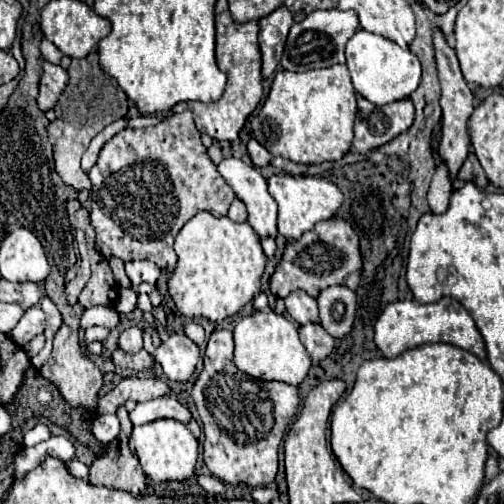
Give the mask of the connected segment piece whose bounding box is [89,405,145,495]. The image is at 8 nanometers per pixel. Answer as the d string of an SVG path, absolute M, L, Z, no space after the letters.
M125 405L117 407L115 415L121 421L121 433L115 441L109 443L107 453L93 461L89 469L89 481L93 485L115 487L133 495L141 495L141 491L145 489L145 473L141 471L141 465L137 463L137 457L129 447L129 435L133 425Z

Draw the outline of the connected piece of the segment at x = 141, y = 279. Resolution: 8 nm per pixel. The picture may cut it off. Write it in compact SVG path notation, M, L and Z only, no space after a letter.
M131 261L131 263L125 263L125 271L127 271L127 277L131 279L133 287L139 287L141 283L151 283L155 285L161 271L149 263L149 261Z

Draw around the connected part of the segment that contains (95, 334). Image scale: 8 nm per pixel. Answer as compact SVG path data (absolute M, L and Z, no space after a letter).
M92 326L85 330L84 342L86 345L94 341L103 341L106 338L106 328L102 326Z

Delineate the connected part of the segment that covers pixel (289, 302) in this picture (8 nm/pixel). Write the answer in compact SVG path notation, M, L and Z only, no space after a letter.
M293 291L289 297L285 297L285 307L291 319L295 319L299 325L319 323L317 301L309 297L305 291Z

